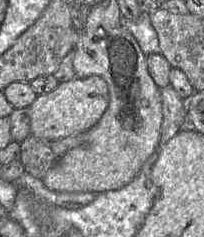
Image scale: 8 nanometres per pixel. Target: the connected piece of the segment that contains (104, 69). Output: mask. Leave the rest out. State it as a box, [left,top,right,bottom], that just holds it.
[42,25,162,193]

